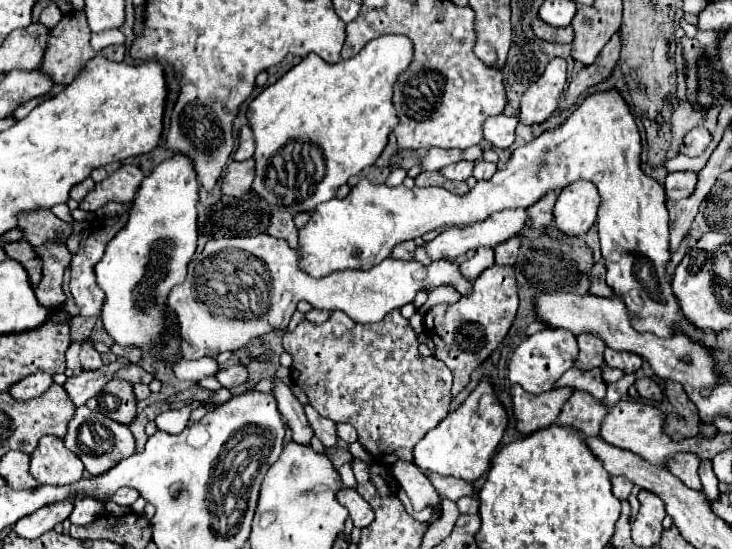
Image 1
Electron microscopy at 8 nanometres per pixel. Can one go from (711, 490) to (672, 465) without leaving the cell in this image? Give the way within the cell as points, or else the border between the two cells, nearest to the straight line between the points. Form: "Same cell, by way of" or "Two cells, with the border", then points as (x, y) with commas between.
Two cells, with the border (700, 489), (701, 480), (699, 477), (699, 467), (701, 464), (701, 459)

